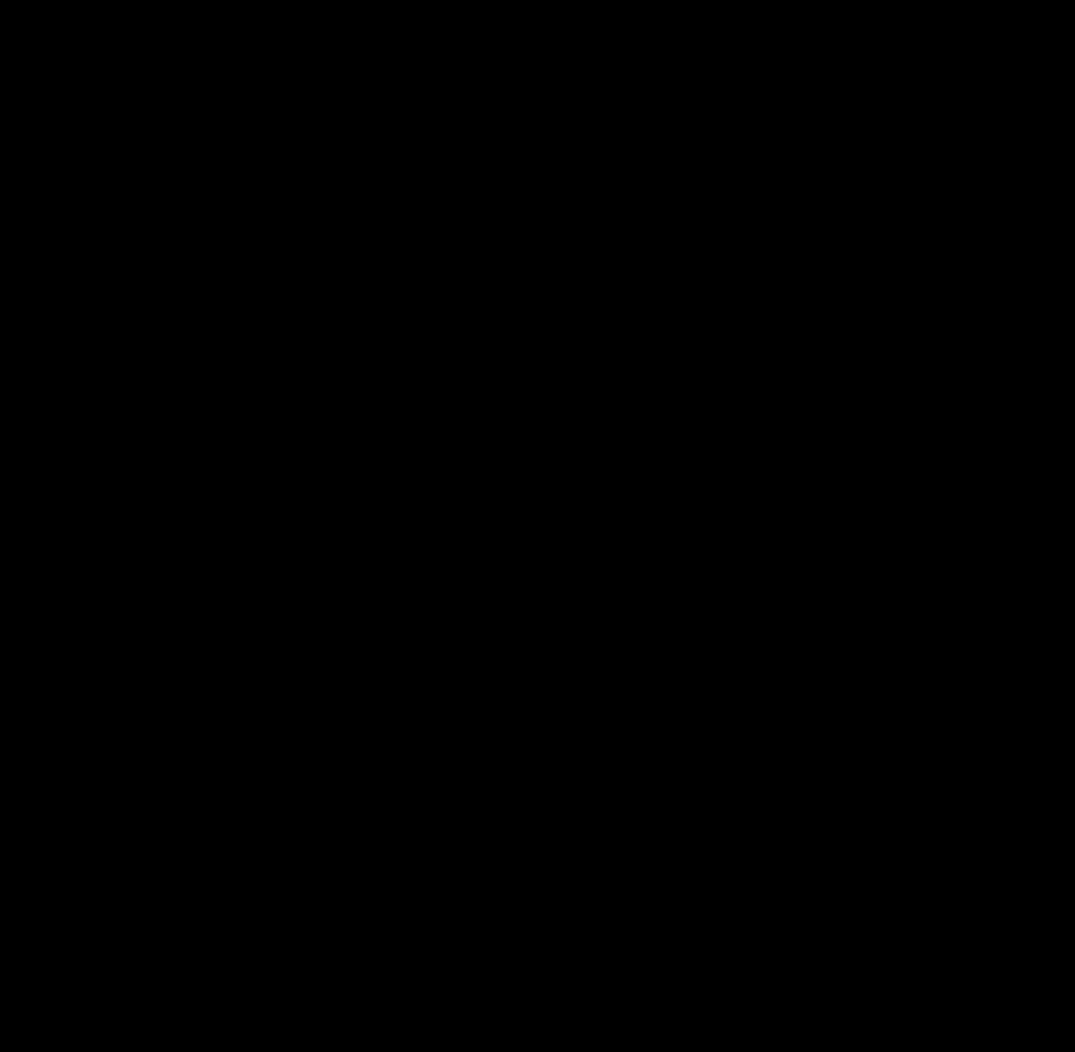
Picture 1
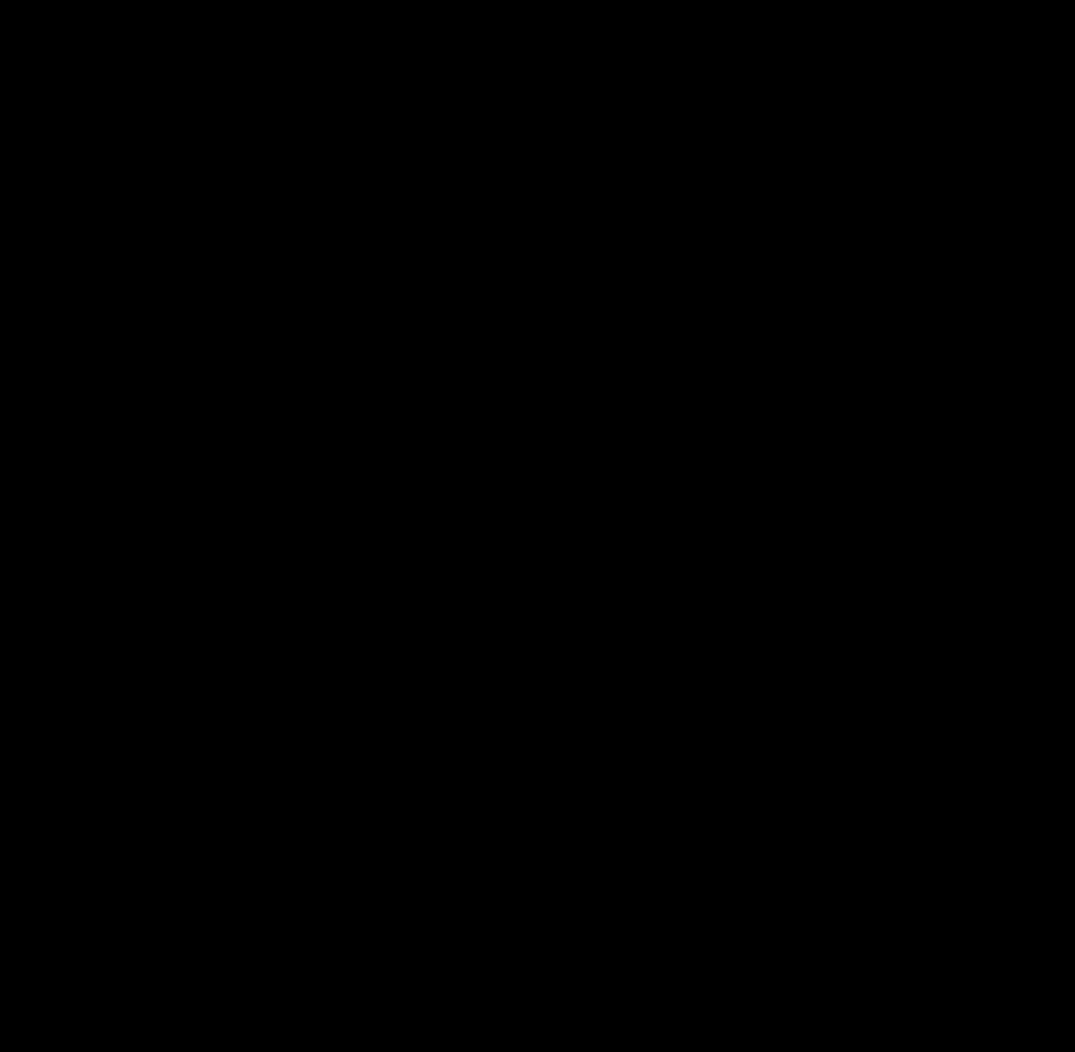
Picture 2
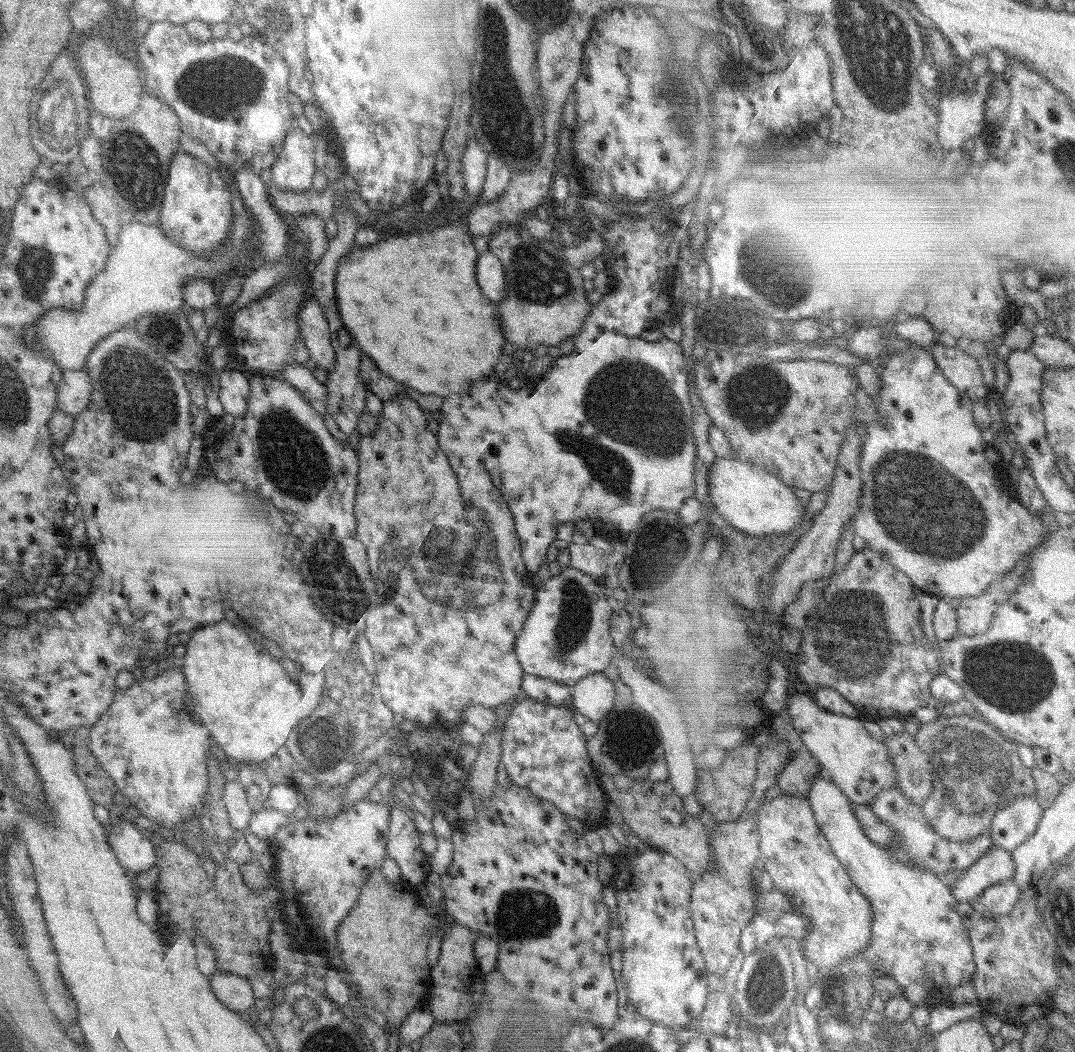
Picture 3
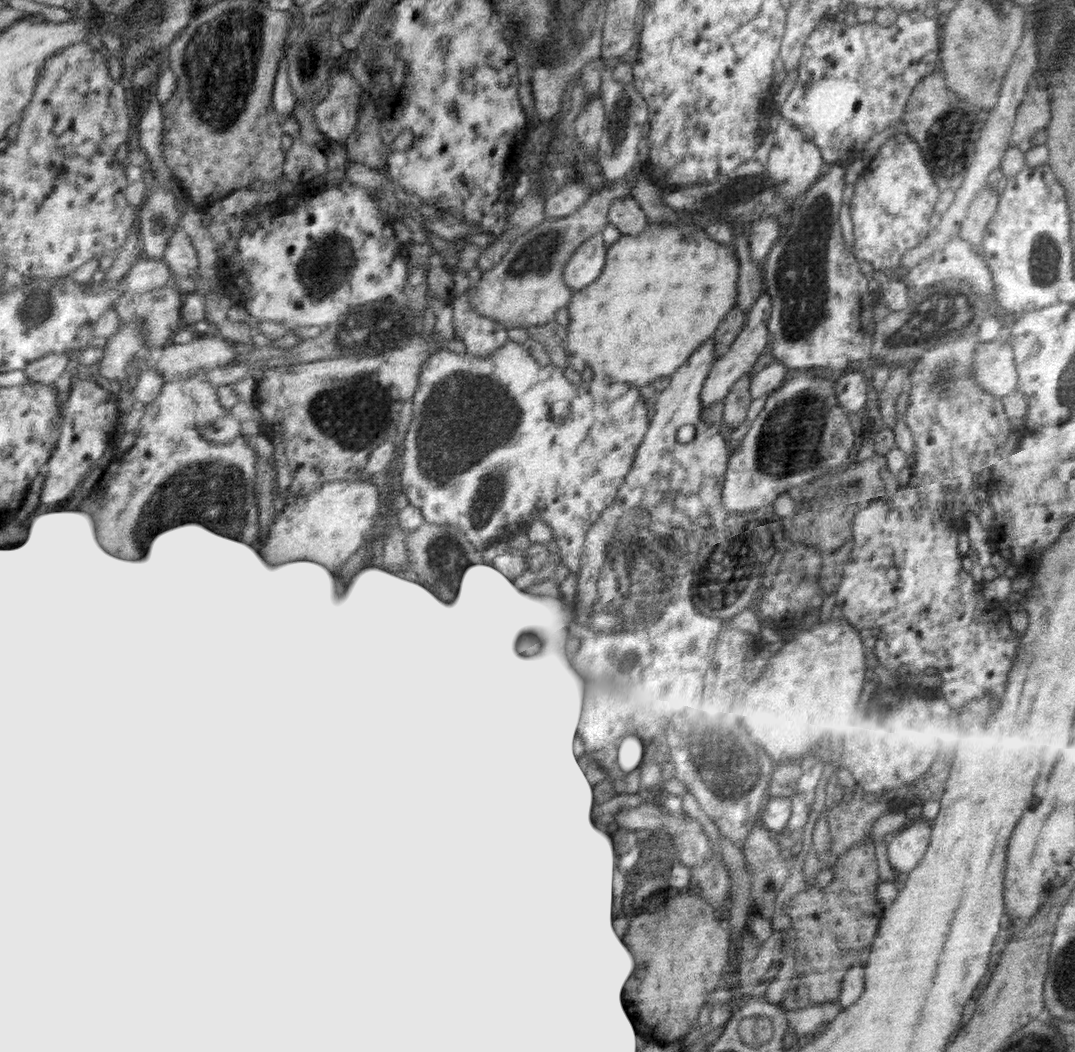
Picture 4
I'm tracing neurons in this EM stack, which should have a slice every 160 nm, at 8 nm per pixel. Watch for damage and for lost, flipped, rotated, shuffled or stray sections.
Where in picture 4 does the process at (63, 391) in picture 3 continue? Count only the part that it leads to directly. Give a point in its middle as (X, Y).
(993, 370)

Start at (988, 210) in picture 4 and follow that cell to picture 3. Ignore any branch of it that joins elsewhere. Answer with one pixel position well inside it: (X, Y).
(105, 210)

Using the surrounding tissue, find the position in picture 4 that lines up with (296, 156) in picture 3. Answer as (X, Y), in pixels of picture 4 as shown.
(790, 136)

